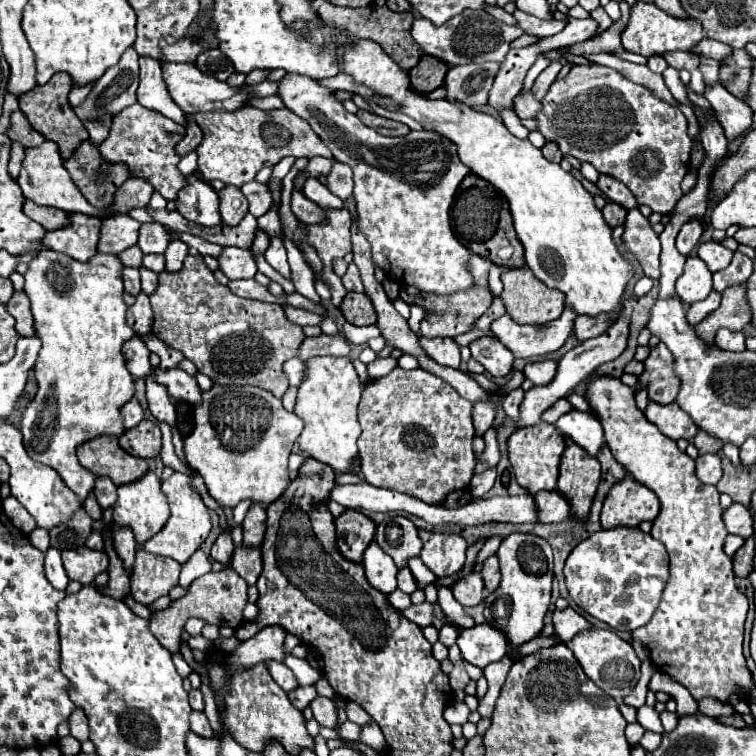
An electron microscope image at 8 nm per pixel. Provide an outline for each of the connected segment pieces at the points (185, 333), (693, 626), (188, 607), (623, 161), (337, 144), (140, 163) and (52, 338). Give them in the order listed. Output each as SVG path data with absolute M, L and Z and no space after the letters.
M200 254L188 256L178 272L160 272L158 288L150 296L150 304L154 310L152 332L168 346L180 350L188 360L196 364L198 372L206 374L212 382L226 386L230 382L246 382L248 386L258 386L272 392L276 398L282 398L288 390L288 380L282 372L282 364L298 354L298 346L306 338L302 326L288 322L280 304L240 298L228 286L218 284Z
M596 376L586 382L586 400L590 402L594 414L604 426L604 438L614 458L622 468L640 484L646 484L660 500L660 514L654 520L652 536L660 540L670 556L670 580L666 584L666 592L662 594L662 602L654 612L652 620L646 626L634 630L634 640L640 640L644 648L650 652L650 660L656 670L666 672L678 684L682 684L694 700L700 698L716 698L724 704L732 696L748 698L754 690L752 674L746 666L746 658L742 654L742 634L744 620L748 612L748 600L736 586L736 576L732 572L732 558L724 552L724 540L728 536L722 526L722 506L718 500L716 486L706 486L698 480L694 460L682 452L676 442L664 436L658 426L654 426L642 410L636 408L634 390L622 384L614 376Z
M224 568L220 572L208 572L200 578L196 578L190 584L186 596L172 600L170 606L164 610L152 612L152 616L148 620L148 628L158 638L158 642L162 642L162 646L166 646L170 652L178 652L180 636L182 636L184 624L188 618L196 616L196 618L204 620L206 624L218 624L218 626L240 626L244 622L242 610L246 604L248 604L246 580L234 568Z
M596 64L574 66L566 78L550 86L536 120L544 138L556 140L562 154L590 162L598 172L624 182L638 204L668 214L682 196L680 180L690 160L686 118L678 108L654 98L648 88L626 80L620 72Z
M286 74L286 76L282 78L282 82L280 82L278 96L282 98L282 102L284 102L284 106L286 106L288 110L292 110L294 114L298 114L300 118L304 118L304 120L312 126L312 130L322 138L322 142L330 148L330 152L334 154L334 158L336 158L338 162L344 162L344 164L348 164L348 166L354 170L354 192L352 192L352 196L354 196L354 202L356 202L356 224L358 224L358 230L366 236L366 240L368 240L370 246L372 246L372 260L374 260L374 264L376 264L378 268L382 268L388 278L396 280L400 286L414 286L414 288L418 288L420 292L430 292L430 294L436 294L436 296L452 296L452 294L456 294L456 292L472 290L472 288L476 286L476 284L474 284L474 278L472 278L472 274L470 274L470 270L468 270L468 260L470 260L472 252L470 252L464 244L458 242L458 238L454 236L452 226L450 226L450 208L452 202L455 199L462 178L470 172L470 170L466 170L466 166L462 166L462 162L458 162L458 154L456 154L452 142L446 142L446 138L442 138L440 134L424 132L424 130L422 130L422 132L410 132L408 136L402 136L402 138L380 136L378 132L374 132L374 130L370 130L368 126L364 126L354 114L346 112L344 106L342 106L342 102L338 102L338 100L334 98L332 90L320 86L318 82L314 82L312 78L302 76L302 74Z
M132 104L112 118L112 128L108 138L100 144L100 154L108 162L128 164L134 176L144 176L166 200L174 200L178 190L186 184L184 176L180 176L176 168L180 158L174 154L174 146L182 140L182 134L186 134L184 128L170 118L164 118L154 110L146 110L140 104Z
M40 252L30 264L28 272L24 274L24 292L30 298L32 314L34 314L34 328L36 336L42 340L42 348L36 360L36 380L38 380L38 394L28 404L22 416L22 434L24 434L24 448L28 456L36 462L48 464L54 468L66 486L78 494L78 498L86 498L88 492L94 488L96 476L80 466L76 458L76 446L96 438L98 434L114 434L120 436L124 432L120 420L120 406L126 404L134 394L132 374L128 372L122 356L122 344L134 336L134 330L126 322L126 302L124 302L124 282L122 282L124 264L116 254L102 254L98 252L88 262L78 262L68 254L62 252Z

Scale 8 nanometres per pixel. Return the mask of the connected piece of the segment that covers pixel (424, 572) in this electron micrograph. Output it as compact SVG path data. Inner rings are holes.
M410 558L408 560L408 568L412 570L412 574L414 574L416 582L418 582L418 588L424 588L426 584L434 582L434 578L436 578L434 572L420 558Z

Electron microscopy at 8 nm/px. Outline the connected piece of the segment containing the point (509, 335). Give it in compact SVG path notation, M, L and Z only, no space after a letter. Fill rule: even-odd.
M564 308L562 316L556 318L554 324L520 326L504 314L492 322L490 330L516 358L532 358L558 350L572 332L576 316L574 310Z

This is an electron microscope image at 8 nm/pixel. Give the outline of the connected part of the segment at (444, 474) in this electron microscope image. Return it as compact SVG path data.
M394 368L388 376L364 386L358 406L362 434L358 438L362 476L366 482L412 494L440 504L450 492L468 488L476 456L472 452L472 402L464 400L442 378L416 370Z

